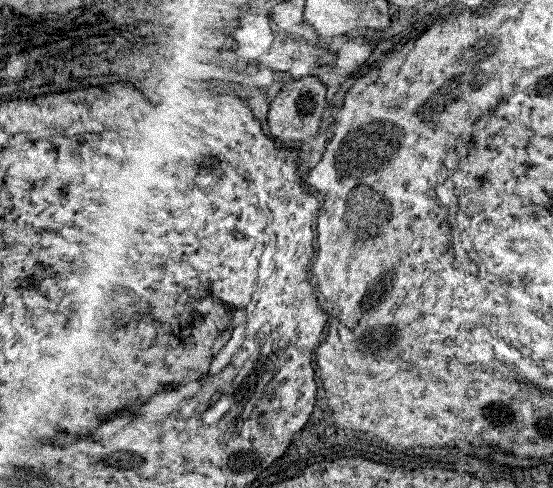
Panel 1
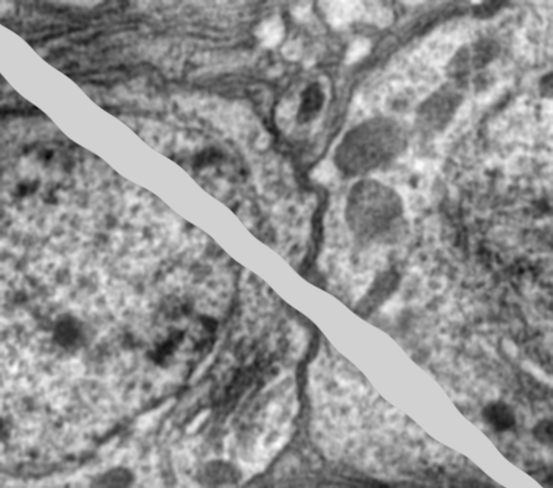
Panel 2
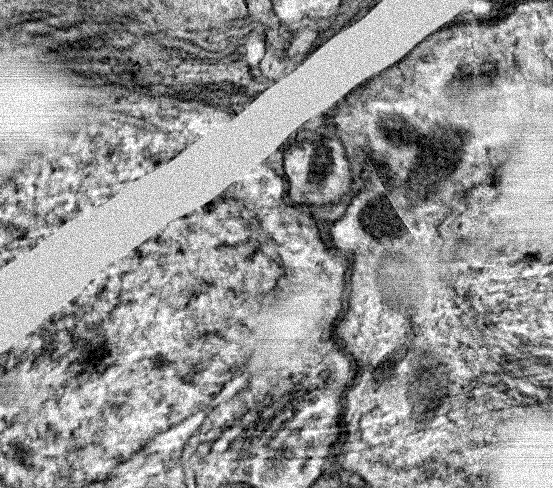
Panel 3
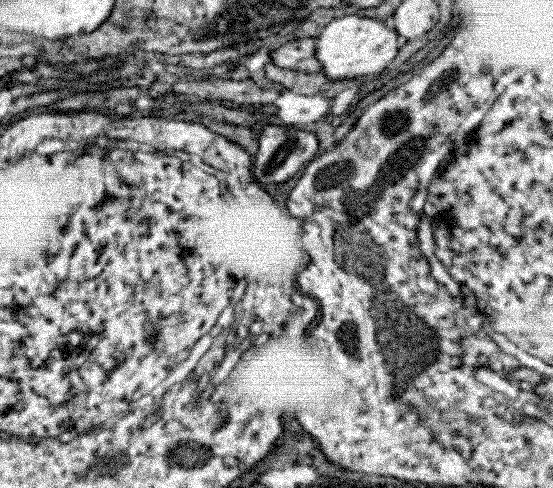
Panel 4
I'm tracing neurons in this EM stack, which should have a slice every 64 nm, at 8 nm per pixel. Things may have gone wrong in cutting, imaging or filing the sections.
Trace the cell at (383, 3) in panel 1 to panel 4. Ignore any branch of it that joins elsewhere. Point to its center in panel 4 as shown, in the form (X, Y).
(356, 48)

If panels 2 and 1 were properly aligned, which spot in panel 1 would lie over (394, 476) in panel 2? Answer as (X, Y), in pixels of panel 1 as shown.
(409, 448)

